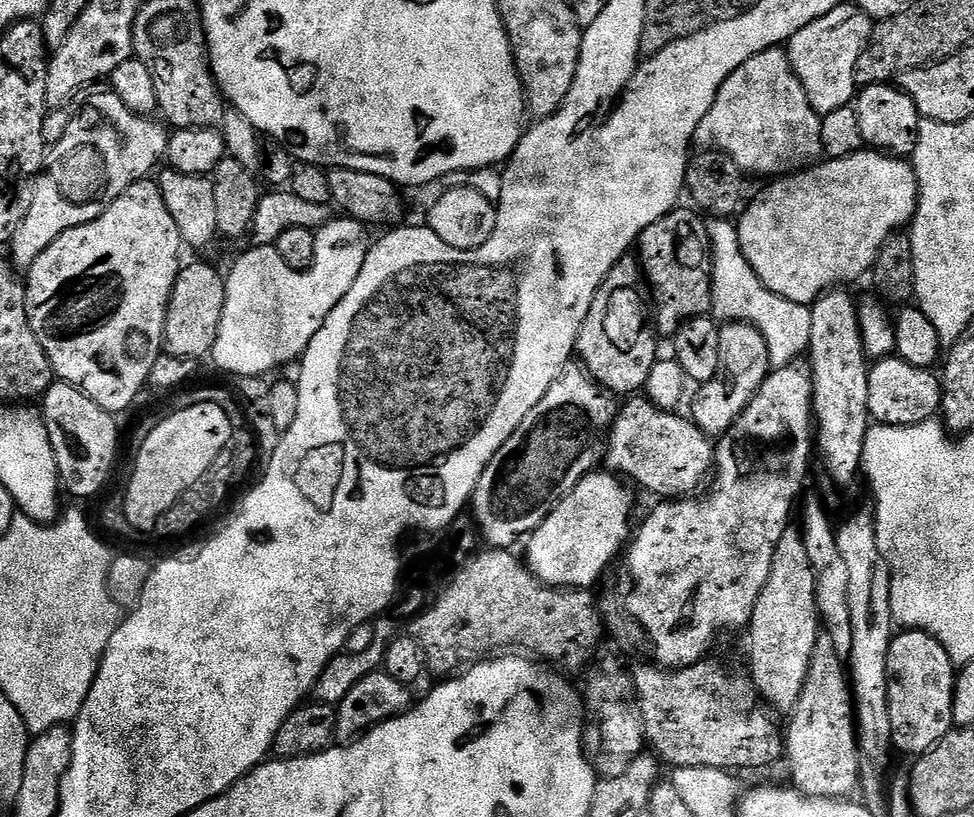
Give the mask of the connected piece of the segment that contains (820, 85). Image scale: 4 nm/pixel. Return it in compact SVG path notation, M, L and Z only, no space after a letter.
M846 2L830 10L830 14L822 14L822 18L810 22L810 26L802 26L798 34L788 39L786 51L792 69L806 90L806 98L810 98L810 106L814 106L820 117L847 108L855 101L858 95L858 54L862 54L868 45L873 27L874 22L861 8L856 7L855 3Z

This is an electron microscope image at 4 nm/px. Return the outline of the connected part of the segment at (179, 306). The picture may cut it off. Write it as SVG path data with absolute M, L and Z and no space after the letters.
M188 264L181 267L170 294L166 326L164 327L163 351L170 356L183 360L199 361L200 356L207 357L216 341L216 331L222 318L226 302L224 289L225 277L216 268L208 264Z

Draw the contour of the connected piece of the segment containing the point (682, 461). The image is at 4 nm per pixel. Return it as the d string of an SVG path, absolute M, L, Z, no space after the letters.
M640 398L625 399L615 413L602 457L608 463L607 471L630 476L646 491L660 496L656 498L691 497L713 471L713 441L687 415L675 416L675 411L660 408L648 398L636 399Z

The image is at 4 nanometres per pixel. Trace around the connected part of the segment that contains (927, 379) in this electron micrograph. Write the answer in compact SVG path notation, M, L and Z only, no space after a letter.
M897 356L875 361L868 371L868 413L877 422L888 425L916 425L933 419L943 405L941 377L929 368L910 365Z

